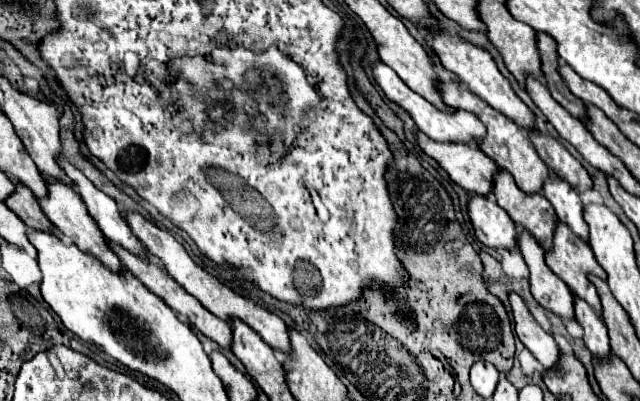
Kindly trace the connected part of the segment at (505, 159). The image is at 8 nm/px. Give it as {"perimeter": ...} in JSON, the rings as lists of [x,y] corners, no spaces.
{"perimeter":[[[440,81],[438,87],[440,87],[440,95],[442,95],[442,99],[444,99],[446,105],[456,107],[456,109],[472,111],[472,113],[476,113],[476,115],[482,119],[482,123],[486,125],[486,137],[480,139],[478,147],[480,147],[492,161],[496,161],[498,167],[506,169],[506,171],[514,177],[516,185],[518,185],[524,193],[540,191],[540,185],[542,185],[544,177],[550,175],[550,171],[548,171],[548,167],[544,165],[544,161],[538,157],[534,145],[528,141],[528,135],[524,133],[524,129],[520,129],[520,127],[518,127],[514,121],[510,121],[506,115],[502,115],[502,113],[496,111],[494,107],[490,107],[486,101],[482,101],[480,97],[476,97],[464,83],[462,83],[462,89],[460,89],[460,83],[456,83],[456,81],[450,81],[450,83],[442,83],[442,81]]]}

